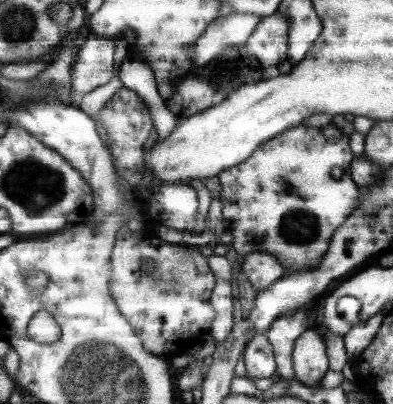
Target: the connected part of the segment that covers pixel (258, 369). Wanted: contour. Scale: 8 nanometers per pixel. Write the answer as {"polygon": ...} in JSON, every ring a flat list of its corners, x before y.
{"polygon":[[267,333,257,334,251,338,243,350,245,367,252,379,277,378,277,364,273,346,268,340]]}

